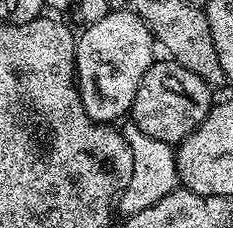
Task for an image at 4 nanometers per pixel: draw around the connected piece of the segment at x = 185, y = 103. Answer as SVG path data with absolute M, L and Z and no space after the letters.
M157 60L143 76L129 114L132 123L143 132L147 132L147 136L170 144L179 144L213 109L215 105L213 95L214 91L208 83L195 72L172 60L166 62Z

